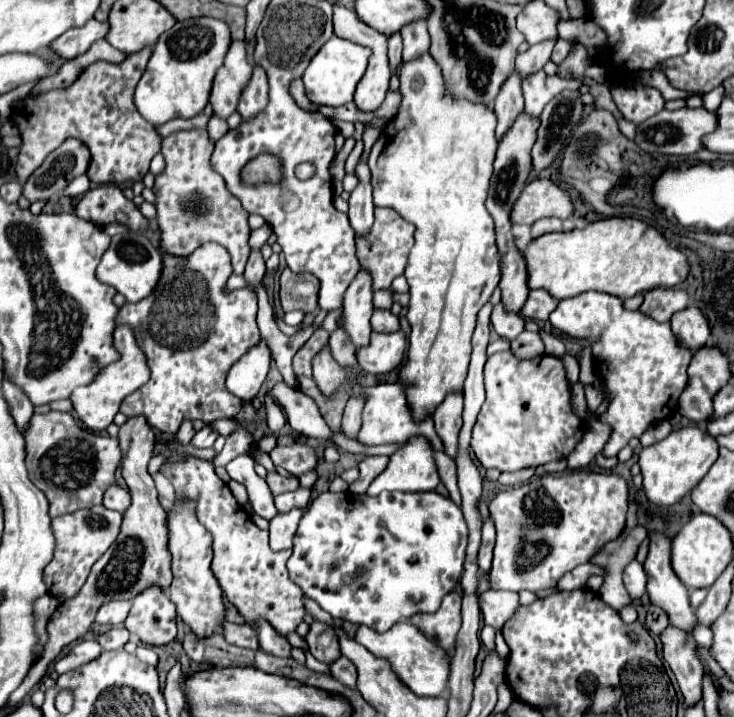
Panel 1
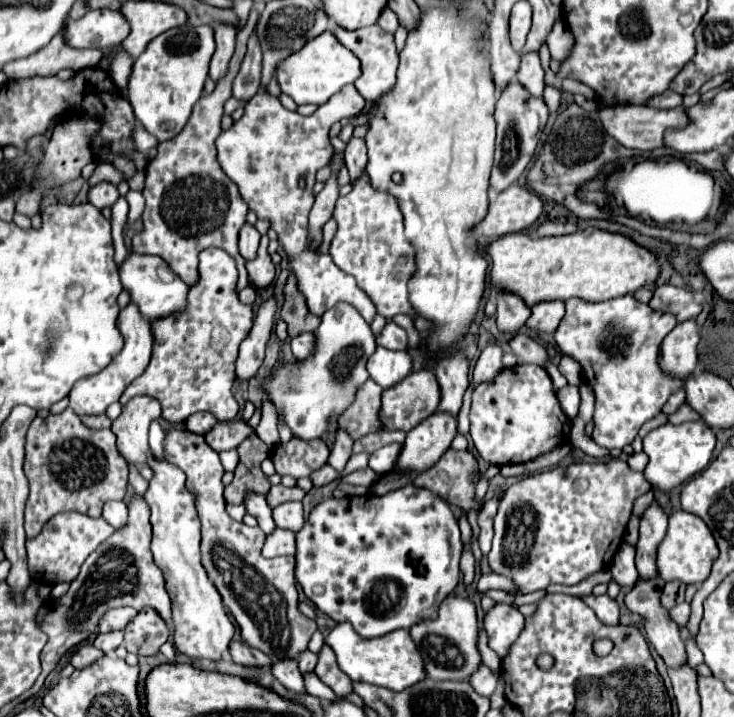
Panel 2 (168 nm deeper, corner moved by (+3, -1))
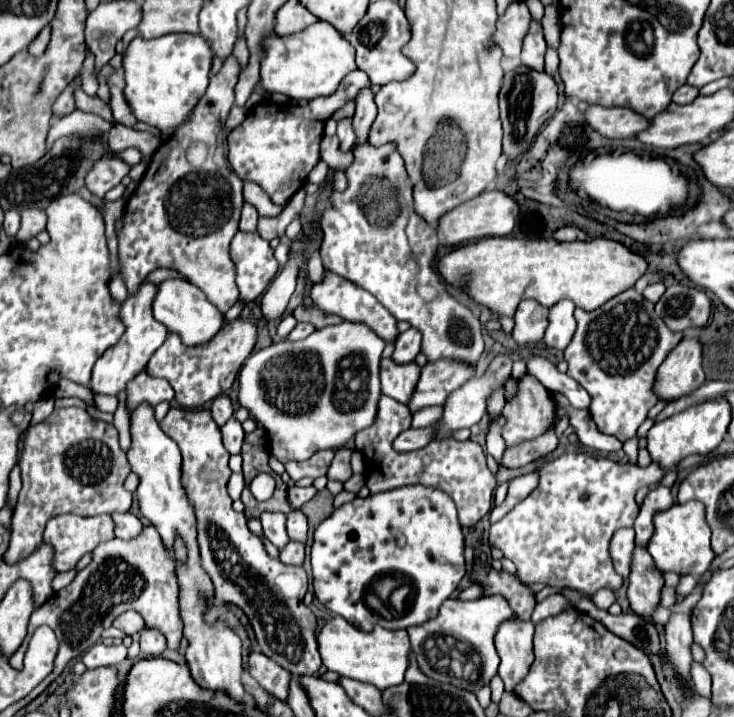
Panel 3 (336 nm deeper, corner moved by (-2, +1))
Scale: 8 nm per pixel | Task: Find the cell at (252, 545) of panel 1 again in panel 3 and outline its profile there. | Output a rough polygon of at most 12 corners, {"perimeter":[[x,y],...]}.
{"perimeter":[[209,409],[159,425],[183,455],[201,563],[267,657],[321,667],[307,573],[269,557],[231,507]]}

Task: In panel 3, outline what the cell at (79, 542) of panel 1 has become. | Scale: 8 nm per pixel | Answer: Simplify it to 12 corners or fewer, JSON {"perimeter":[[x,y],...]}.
{"perimeter":[[57,515],[47,523],[53,569],[71,571],[113,539],[111,515]]}

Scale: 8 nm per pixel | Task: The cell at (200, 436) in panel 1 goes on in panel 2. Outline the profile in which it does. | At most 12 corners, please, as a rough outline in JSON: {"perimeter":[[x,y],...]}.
{"perimeter":[[244,421],[216,423],[204,437],[214,451],[236,449],[254,429]]}

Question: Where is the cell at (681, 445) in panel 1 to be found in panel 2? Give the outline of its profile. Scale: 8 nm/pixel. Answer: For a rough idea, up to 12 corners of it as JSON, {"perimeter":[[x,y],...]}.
{"perimeter":[[704,419],[664,423],[644,437],[644,477],[670,491],[712,459]]}

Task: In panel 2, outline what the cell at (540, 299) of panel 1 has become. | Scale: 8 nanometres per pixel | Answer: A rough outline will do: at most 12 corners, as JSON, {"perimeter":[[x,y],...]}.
{"perimeter":[[544,301],[532,307],[526,325],[554,335],[564,313],[564,301]]}

